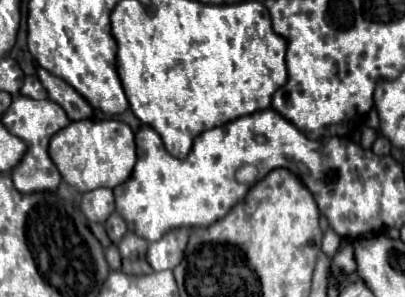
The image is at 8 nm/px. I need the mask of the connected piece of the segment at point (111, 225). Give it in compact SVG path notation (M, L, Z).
M114 212L114 214L106 220L106 234L110 236L110 240L112 240L114 244L118 244L126 232L128 232L126 222L120 218L120 214Z

